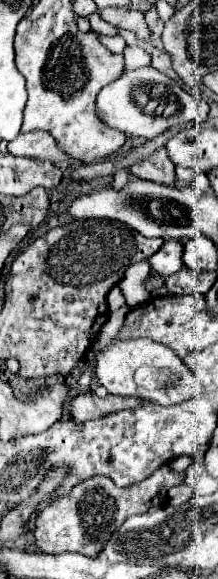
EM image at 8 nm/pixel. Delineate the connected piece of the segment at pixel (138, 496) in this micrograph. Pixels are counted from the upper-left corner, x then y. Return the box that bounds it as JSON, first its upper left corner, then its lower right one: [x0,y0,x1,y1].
[34,465,184,557]

